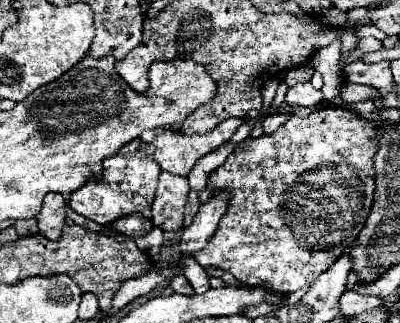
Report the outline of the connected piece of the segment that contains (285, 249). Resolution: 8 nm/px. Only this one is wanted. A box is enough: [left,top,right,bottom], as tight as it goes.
[194,106,378,294]

